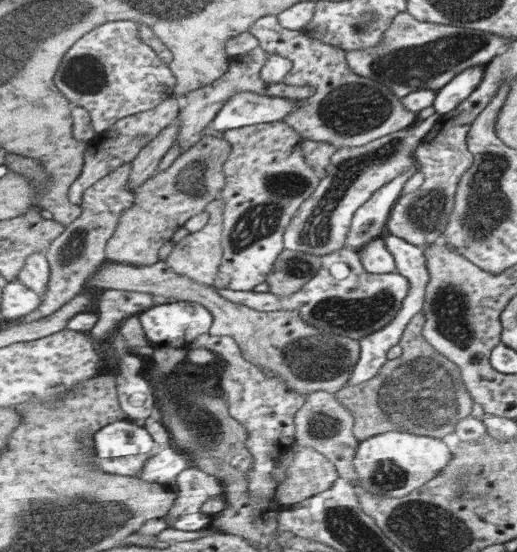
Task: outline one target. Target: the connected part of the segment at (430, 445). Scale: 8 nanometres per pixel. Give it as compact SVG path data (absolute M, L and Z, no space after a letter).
M385 432L359 442L349 464L353 466L357 474L357 486L363 492L369 490L373 496L385 494L387 498L403 498L409 496L411 490L423 486L427 480L435 478L437 472L449 462L449 458L453 456L449 456L445 444L437 438L413 436L405 432Z

